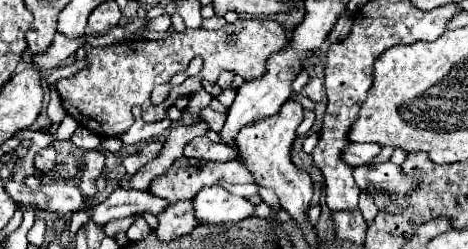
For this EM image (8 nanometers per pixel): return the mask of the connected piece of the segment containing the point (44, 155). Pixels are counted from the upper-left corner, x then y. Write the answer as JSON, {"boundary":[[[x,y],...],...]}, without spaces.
{"boundary":[[[43,148],[43,150],[39,150],[39,154],[35,156],[35,168],[39,170],[39,172],[43,172],[43,174],[47,174],[47,172],[51,172],[53,168],[55,168],[55,148]]]}

